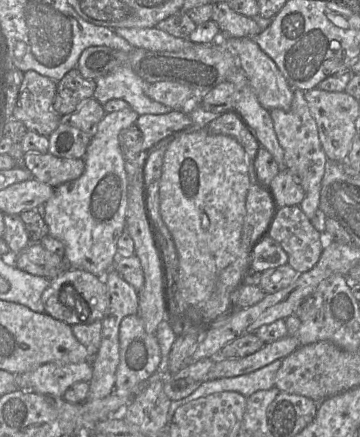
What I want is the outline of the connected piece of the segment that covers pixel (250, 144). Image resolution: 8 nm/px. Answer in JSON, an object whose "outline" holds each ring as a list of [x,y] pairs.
{"outline":[[[235,111],[225,112],[208,123],[206,128],[211,134],[230,136],[243,146],[250,182],[255,183],[255,159],[259,147],[255,136],[240,116]]]}

